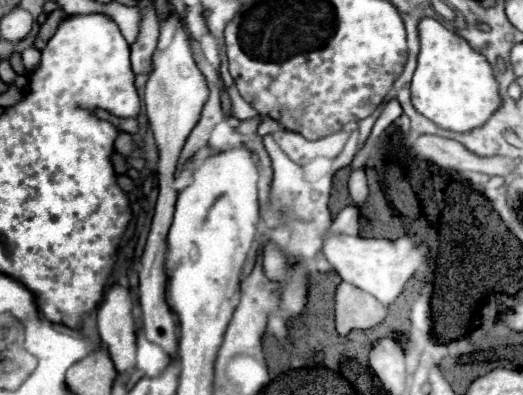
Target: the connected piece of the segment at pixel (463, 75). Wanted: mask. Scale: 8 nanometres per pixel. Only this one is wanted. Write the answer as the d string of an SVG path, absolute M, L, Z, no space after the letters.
M424 18L418 28L420 54L410 86L414 108L440 128L454 132L468 132L484 124L502 102L492 66L482 54L474 52L464 38L446 30L434 18Z

